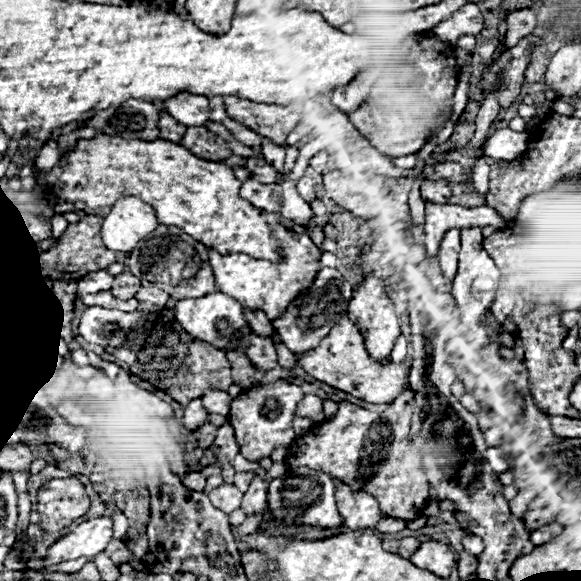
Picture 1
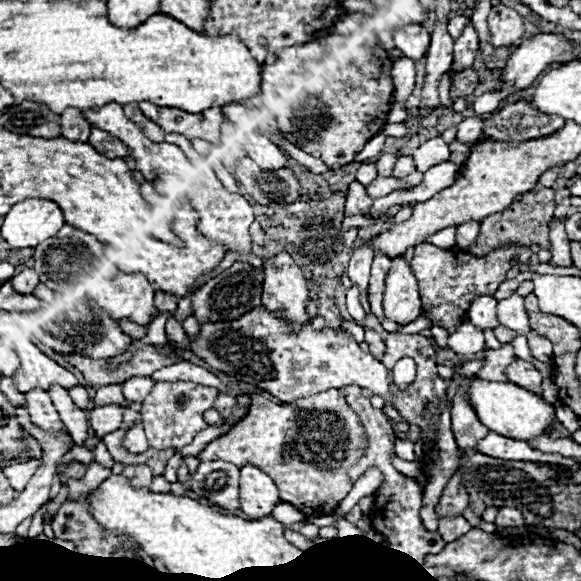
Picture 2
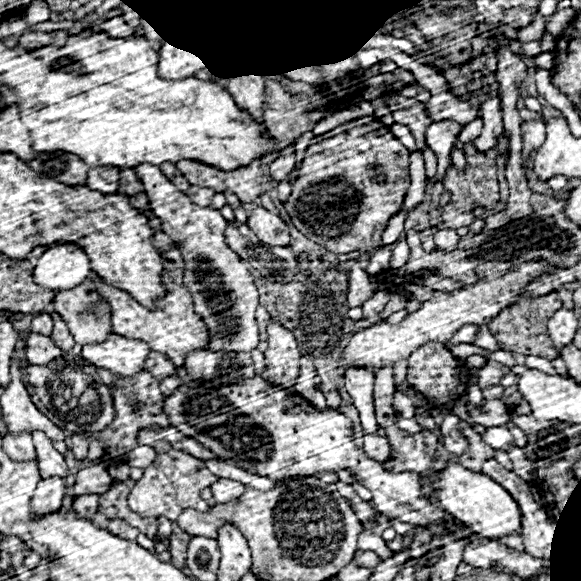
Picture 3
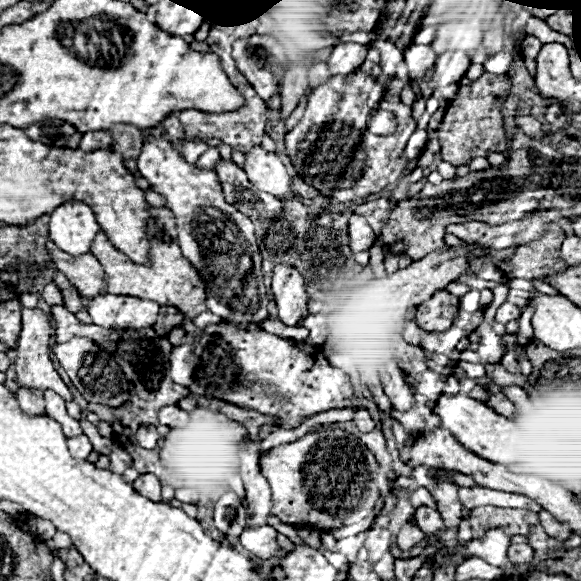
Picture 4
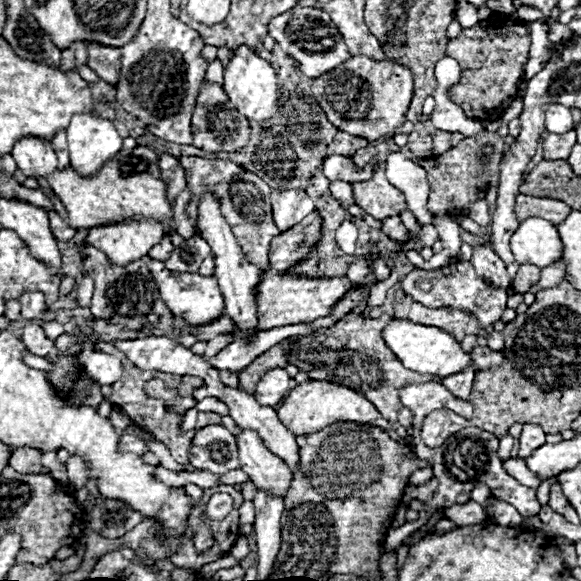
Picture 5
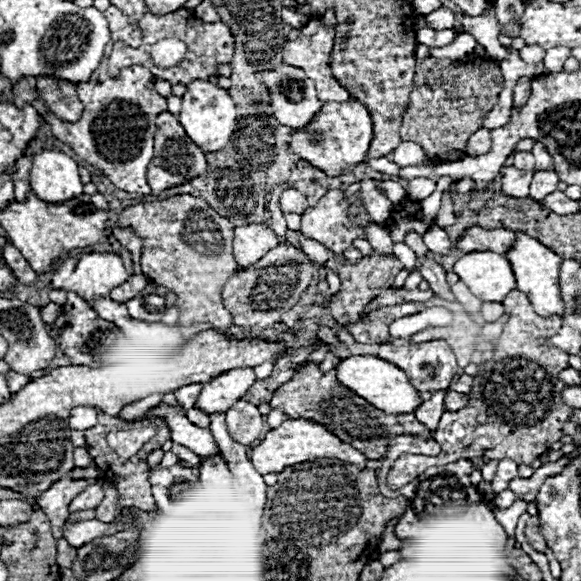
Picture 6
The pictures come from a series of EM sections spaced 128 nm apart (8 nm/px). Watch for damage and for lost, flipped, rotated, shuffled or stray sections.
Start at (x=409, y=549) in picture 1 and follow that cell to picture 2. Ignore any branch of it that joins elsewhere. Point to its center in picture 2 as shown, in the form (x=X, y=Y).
(x=295, y=538)

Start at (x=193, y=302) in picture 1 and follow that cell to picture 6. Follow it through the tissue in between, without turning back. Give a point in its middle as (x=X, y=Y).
(x=92, y=275)

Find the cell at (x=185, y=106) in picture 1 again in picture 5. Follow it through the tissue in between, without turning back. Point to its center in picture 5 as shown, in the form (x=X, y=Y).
(x=237, y=278)

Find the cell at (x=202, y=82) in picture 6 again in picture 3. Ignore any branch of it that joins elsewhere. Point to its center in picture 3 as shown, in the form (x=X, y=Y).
(x=272, y=230)

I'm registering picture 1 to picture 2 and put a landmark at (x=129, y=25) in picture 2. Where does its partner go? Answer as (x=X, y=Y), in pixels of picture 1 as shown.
(x=215, y=20)

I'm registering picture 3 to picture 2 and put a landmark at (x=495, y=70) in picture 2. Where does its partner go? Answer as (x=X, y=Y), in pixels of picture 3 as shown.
(x=514, y=175)

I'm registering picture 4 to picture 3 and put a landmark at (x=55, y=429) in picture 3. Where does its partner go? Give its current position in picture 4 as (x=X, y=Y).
(x=74, y=400)

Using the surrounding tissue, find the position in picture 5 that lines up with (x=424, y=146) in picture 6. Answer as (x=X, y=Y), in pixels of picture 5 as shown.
(x=463, y=104)

